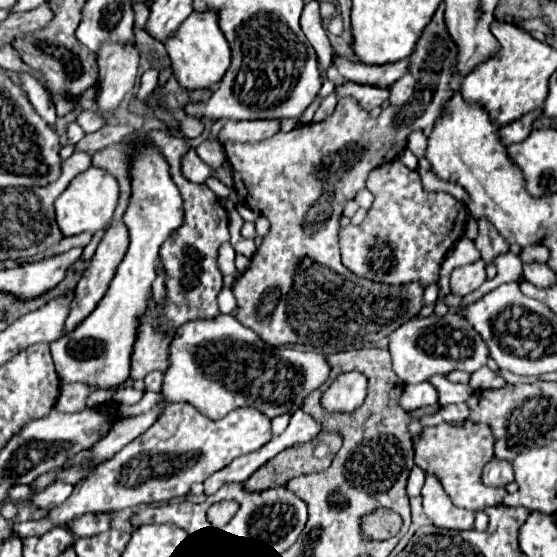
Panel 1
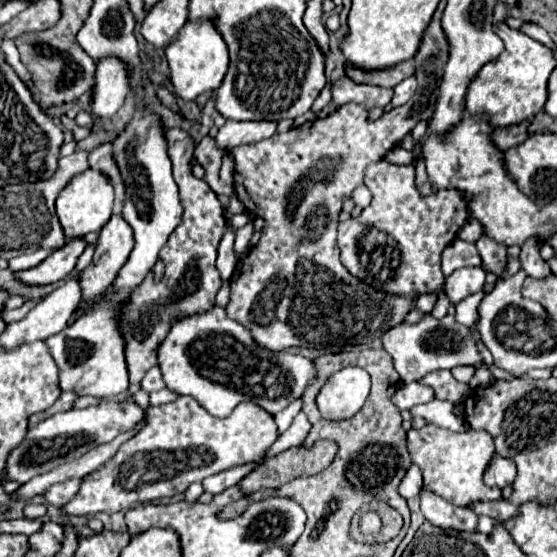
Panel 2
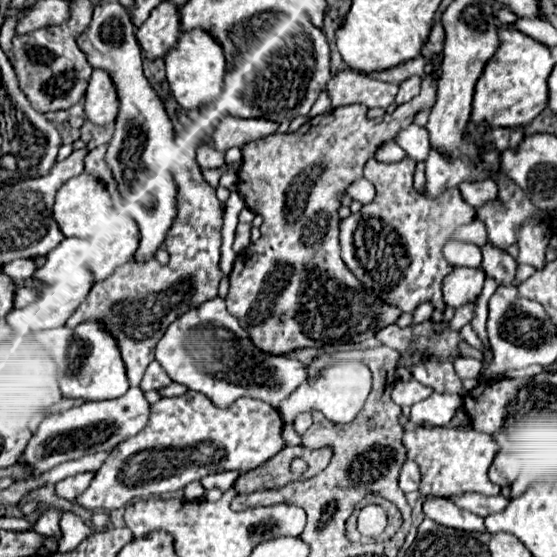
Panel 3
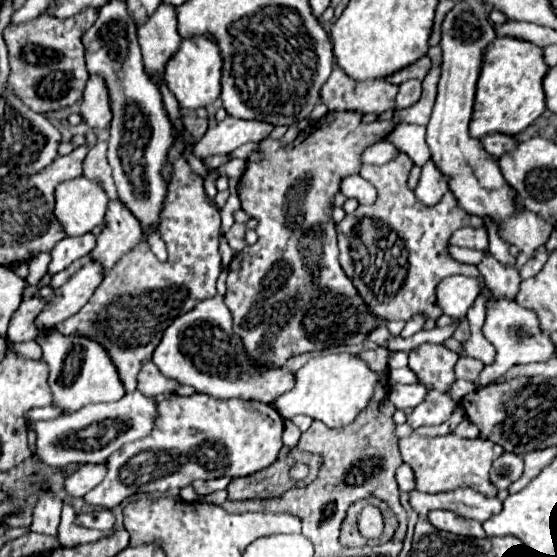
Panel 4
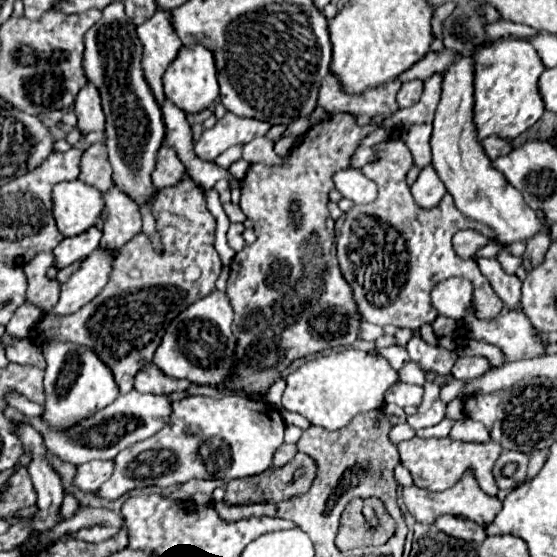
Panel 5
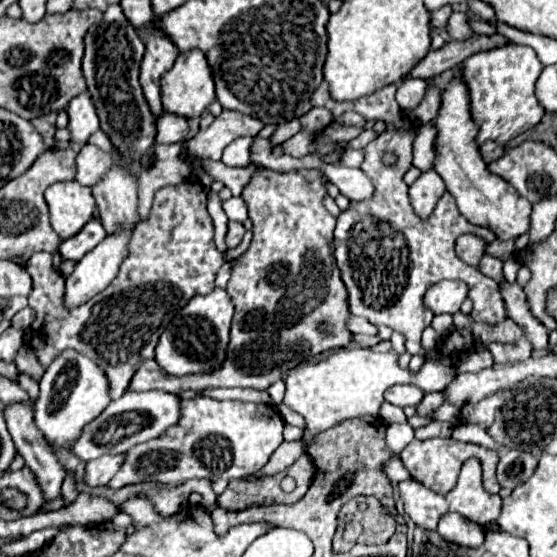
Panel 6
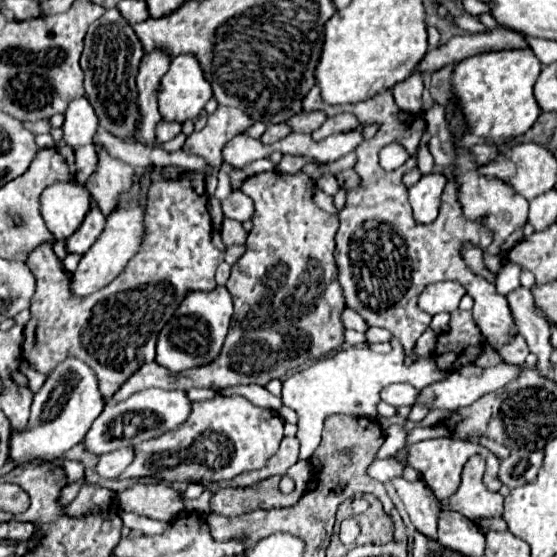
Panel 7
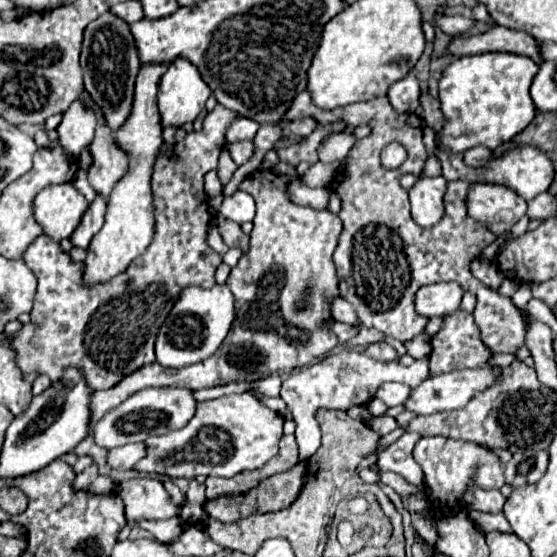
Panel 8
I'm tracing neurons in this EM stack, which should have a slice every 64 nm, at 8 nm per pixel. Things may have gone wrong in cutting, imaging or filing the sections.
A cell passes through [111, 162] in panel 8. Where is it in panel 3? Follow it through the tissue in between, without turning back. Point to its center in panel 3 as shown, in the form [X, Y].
[116, 242]

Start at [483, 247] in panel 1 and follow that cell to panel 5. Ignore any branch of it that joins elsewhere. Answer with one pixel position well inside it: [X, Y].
[508, 287]

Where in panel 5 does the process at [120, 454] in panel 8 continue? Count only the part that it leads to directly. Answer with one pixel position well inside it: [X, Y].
[90, 477]

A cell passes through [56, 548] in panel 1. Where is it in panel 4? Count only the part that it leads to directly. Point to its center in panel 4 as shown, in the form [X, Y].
[45, 521]

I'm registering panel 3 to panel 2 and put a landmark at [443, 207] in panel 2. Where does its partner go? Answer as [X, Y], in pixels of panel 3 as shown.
[445, 205]

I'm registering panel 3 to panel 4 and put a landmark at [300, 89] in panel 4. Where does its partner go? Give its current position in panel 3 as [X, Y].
[302, 87]

